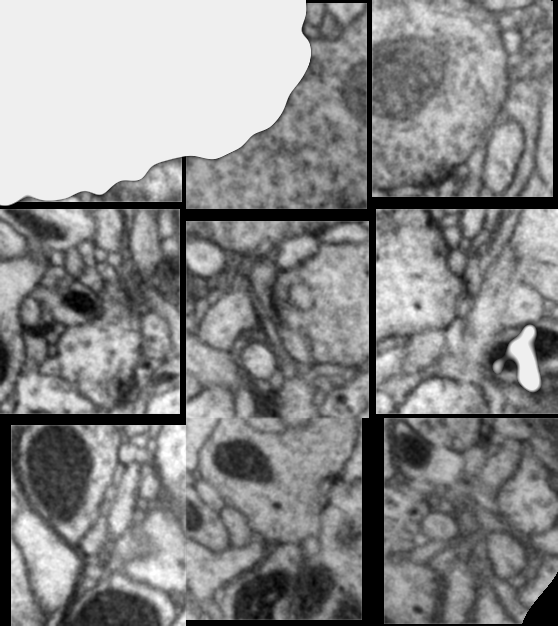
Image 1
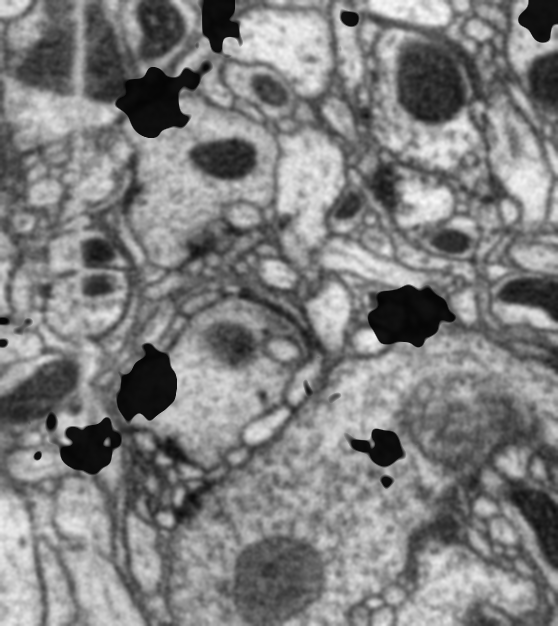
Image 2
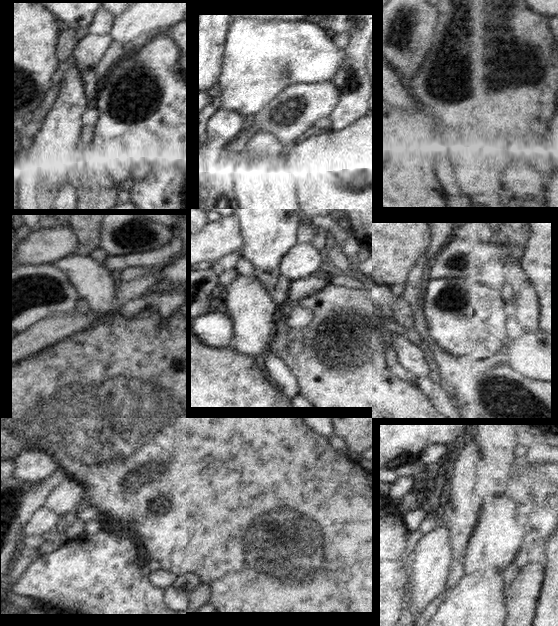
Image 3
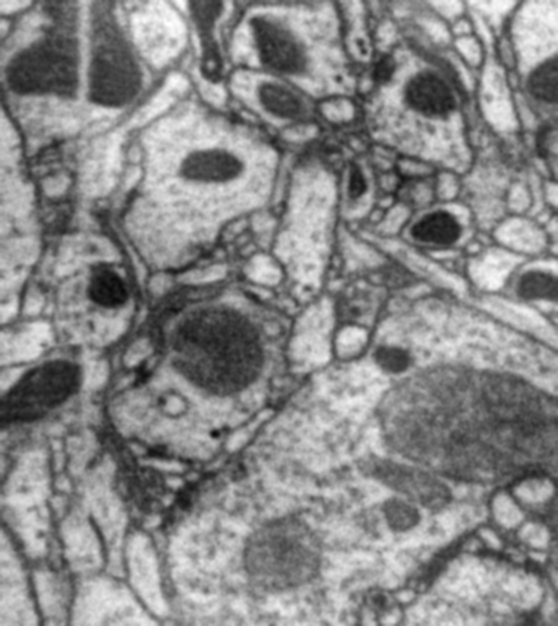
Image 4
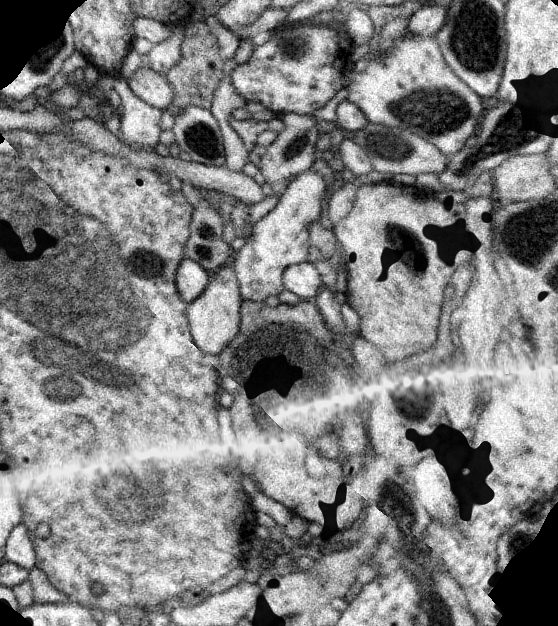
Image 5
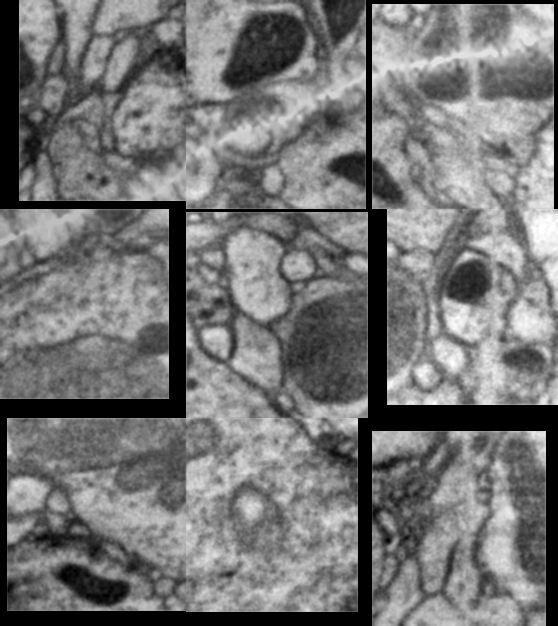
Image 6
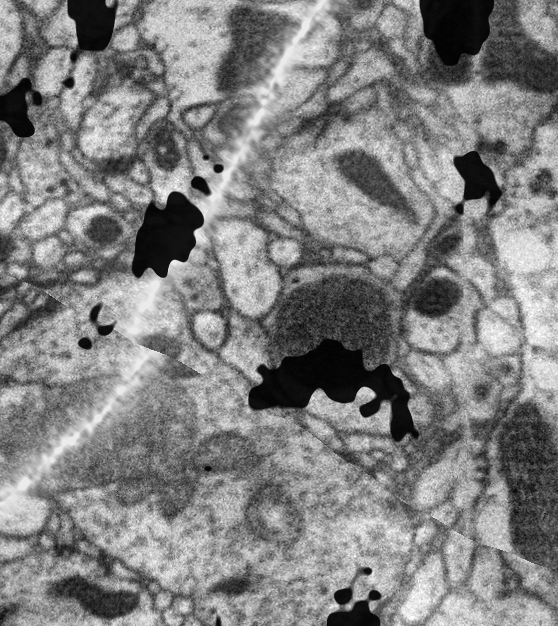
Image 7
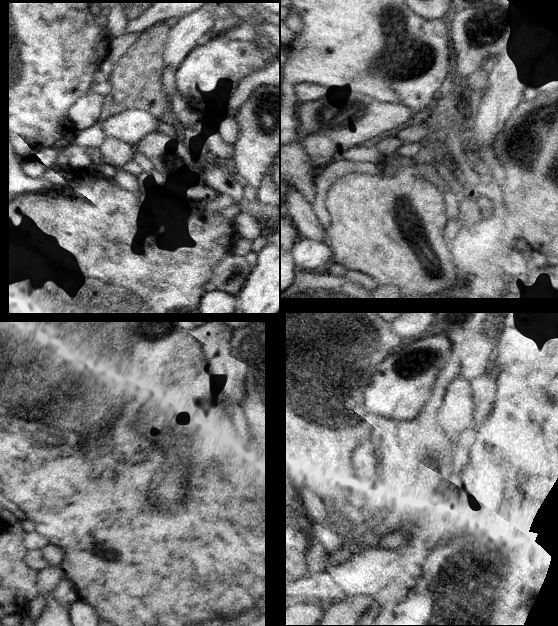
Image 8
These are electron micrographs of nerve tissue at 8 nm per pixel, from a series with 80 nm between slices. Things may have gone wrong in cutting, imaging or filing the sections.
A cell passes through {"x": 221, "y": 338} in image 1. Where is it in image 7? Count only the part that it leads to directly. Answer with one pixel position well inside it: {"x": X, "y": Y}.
{"x": 246, "y": 348}

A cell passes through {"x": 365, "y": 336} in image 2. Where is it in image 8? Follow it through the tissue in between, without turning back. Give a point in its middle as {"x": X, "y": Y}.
{"x": 217, "y": 306}

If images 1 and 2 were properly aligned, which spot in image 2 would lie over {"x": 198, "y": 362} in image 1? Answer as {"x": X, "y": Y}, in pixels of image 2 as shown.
{"x": 334, "y": 252}

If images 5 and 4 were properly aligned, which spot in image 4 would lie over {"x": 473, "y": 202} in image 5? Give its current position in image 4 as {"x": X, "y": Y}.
{"x": 180, "y": 88}

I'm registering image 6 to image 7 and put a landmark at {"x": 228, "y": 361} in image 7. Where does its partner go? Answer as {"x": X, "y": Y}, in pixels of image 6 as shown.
{"x": 240, "y": 374}

